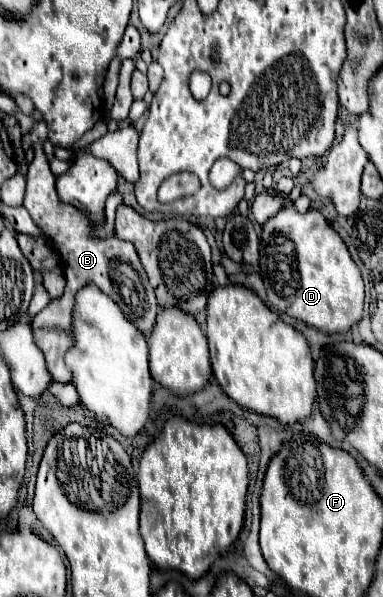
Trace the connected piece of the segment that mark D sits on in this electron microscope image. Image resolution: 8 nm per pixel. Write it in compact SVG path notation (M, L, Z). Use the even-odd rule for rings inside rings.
M293 206L281 208L263 224L261 278L269 302L281 314L297 318L323 334L347 332L363 318L363 278L339 234L317 212L299 214Z

